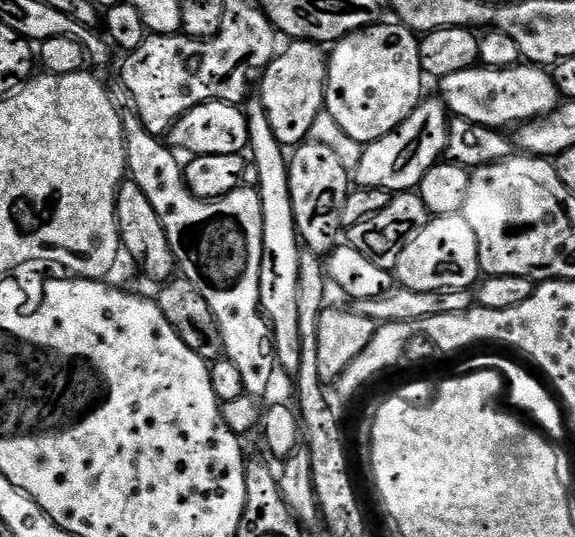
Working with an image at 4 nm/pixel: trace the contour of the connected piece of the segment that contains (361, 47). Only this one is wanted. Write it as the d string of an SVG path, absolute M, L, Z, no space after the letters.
M400 24L385 25L369 26L341 38L332 47L333 54L331 50L328 55L329 83L325 85L325 110L333 117L336 129L348 136L353 144L368 144L387 136L395 128L399 128L399 124L403 124L403 120L407 120L407 116L411 116L411 112L423 101L423 71L419 60L421 43L418 35Z

